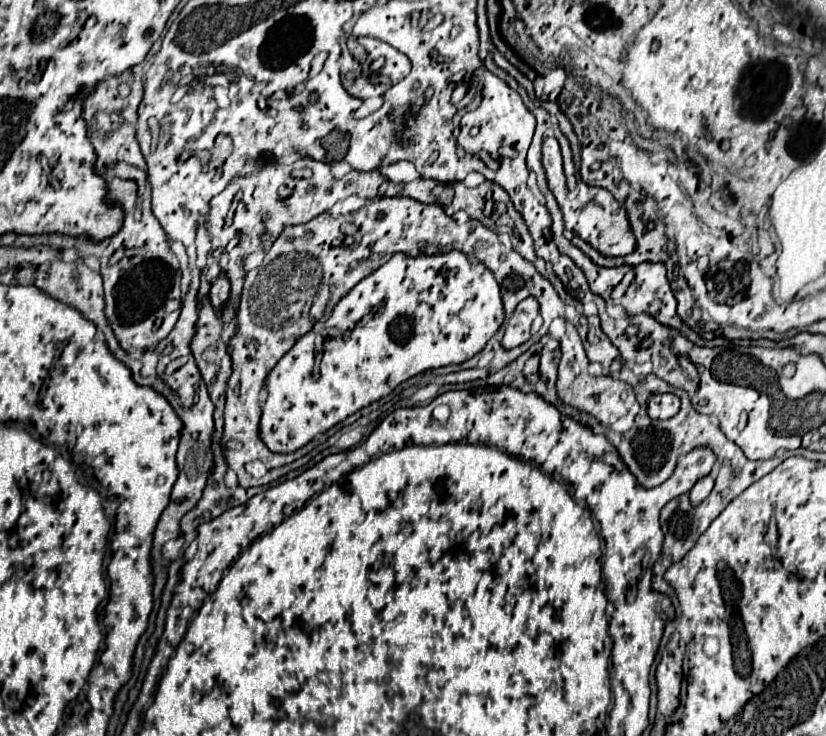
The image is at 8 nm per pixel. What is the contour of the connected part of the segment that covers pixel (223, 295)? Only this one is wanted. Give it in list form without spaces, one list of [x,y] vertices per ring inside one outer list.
[[[219,275],[213,279],[213,285],[211,285],[211,291],[209,291],[209,297],[211,297],[211,305],[217,313],[221,313],[223,305],[227,303],[229,299],[229,291],[231,291],[231,285],[229,281],[225,279],[225,275]]]

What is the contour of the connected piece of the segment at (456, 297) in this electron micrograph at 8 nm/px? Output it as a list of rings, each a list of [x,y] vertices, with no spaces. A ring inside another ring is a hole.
[[[451,251],[451,253],[445,253],[445,255],[419,255],[419,257],[407,257],[407,255],[393,255],[383,267],[379,267],[375,273],[371,273],[369,277],[365,277],[361,283],[357,283],[357,287],[353,287],[339,303],[337,307],[333,309],[333,315],[325,321],[325,323],[317,323],[313,327],[313,331],[309,331],[307,335],[303,335],[295,347],[277,363],[277,367],[269,373],[267,377],[267,391],[269,391],[269,397],[265,401],[265,409],[263,409],[263,415],[261,415],[261,439],[263,443],[269,447],[269,451],[273,453],[293,453],[301,447],[305,447],[313,437],[329,431],[333,425],[341,423],[343,419],[347,419],[349,415],[353,415],[355,411],[371,405],[373,401],[379,401],[381,397],[389,395],[397,385],[401,385],[403,381],[423,373],[423,371],[429,371],[429,369],[437,369],[437,367],[445,367],[445,365],[457,365],[457,363],[463,363],[467,359],[471,359],[473,355],[477,355],[485,345],[487,341],[497,333],[497,329],[501,327],[505,319],[505,311],[503,311],[503,303],[501,303],[501,291],[499,291],[499,283],[495,281],[493,273],[483,265],[475,265],[471,267],[469,259],[465,253],[461,251]],[[325,329],[331,329],[335,331],[335,335],[327,335],[325,341],[323,341],[323,347],[321,347],[321,355],[317,357],[317,347],[315,347],[315,339],[317,335],[321,335]]]

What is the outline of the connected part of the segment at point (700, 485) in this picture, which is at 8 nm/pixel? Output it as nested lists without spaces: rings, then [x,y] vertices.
[[[711,475],[699,479],[693,489],[689,492],[691,503],[693,503],[693,505],[699,505],[699,503],[711,493],[711,487],[713,487],[713,477],[711,477]]]

